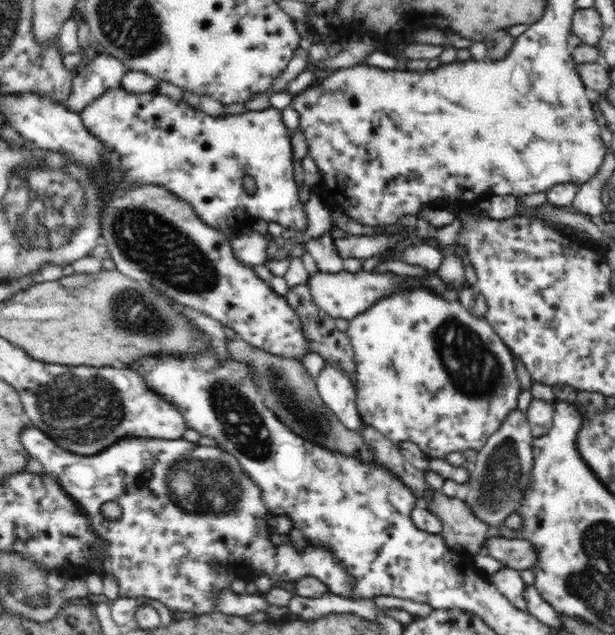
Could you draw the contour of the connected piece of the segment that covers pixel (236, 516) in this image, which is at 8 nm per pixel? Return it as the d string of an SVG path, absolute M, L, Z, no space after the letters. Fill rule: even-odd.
M33 425L27 426L27 429L23 429L23 431L21 431L20 437L21 437L20 442L24 445L24 449L29 453L29 455L34 457L35 459L38 459L41 462L41 465L43 466L43 469L45 472L47 472L47 474L51 474L53 477L57 478L57 482L61 484L61 487L63 487L63 490L65 490L65 492L67 492L67 494L69 494L69 496L71 496L71 498L73 498L73 500L77 502L77 506L81 508L81 512L83 512L83 514L85 514L85 516L87 516L87 518L91 520L91 526L93 526L94 531L97 533L98 539L100 539L100 549L102 549L102 557L99 560L94 560L92 562L91 574L97 574L97 575L100 575L101 577L109 577L109 575L113 575L119 584L119 592L120 592L121 598L147 597L152 600L160 601L161 603L163 603L163 605L167 606L167 608L170 611L175 611L175 612L187 611L189 613L195 614L195 616L205 615L207 613L215 612L215 595L219 593L218 591L220 589L229 587L231 583L235 581L236 579L241 579L241 580L244 579L244 580L247 580L248 582L254 582L255 579L257 579L257 573L267 574L271 578L271 580L273 580L275 584L278 582L297 583L297 581L299 581L299 579L303 579L303 577L315 577L316 579L319 579L319 581L321 581L323 584L325 584L329 588L329 594L339 595L340 597L345 597L346 599L351 599L351 595L353 595L352 585L355 583L355 580L353 580L353 578L351 578L351 576L349 576L349 574L347 574L347 572L345 572L345 570L341 568L341 564L337 564L337 562L333 560L333 554L331 554L331 552L327 552L325 548L321 548L321 546L315 546L315 544L311 544L309 540L307 540L308 543L306 545L306 549L303 552L299 552L299 550L297 550L295 546L291 546L291 544L287 542L283 543L282 545L279 545L279 547L275 547L275 545L271 543L270 533L269 533L269 528L271 524L270 524L270 520L268 519L269 511L264 506L263 498L260 497L260 489L258 488L256 483L252 481L249 475L247 475L244 471L241 471L239 463L237 463L237 461L235 461L235 458L231 457L231 454L227 453L226 451L223 451L223 453L221 453L221 451L219 451L217 447L209 447L209 449L207 449L207 447L205 446L201 447L201 445L197 445L197 442L185 441L185 439L183 438L151 439L150 437L129 437L129 439L123 439L123 441L119 441L119 443L115 443L113 447L107 447L107 451L99 451L97 455L75 455L74 453L71 453L70 451L67 451L63 449L62 447L59 447L48 435L45 435L43 431L41 431L39 428L36 428ZM231 495L235 495L236 503L237 503L237 505L234 505L233 509L229 509L229 507L225 507L225 505L227 505L227 499L229 499ZM109 501L115 501L115 503L119 503L119 505L121 506L122 516L117 521L113 521L113 522L108 521L107 519L105 519L105 516L101 514L101 505L103 505L103 503L109 503Z

